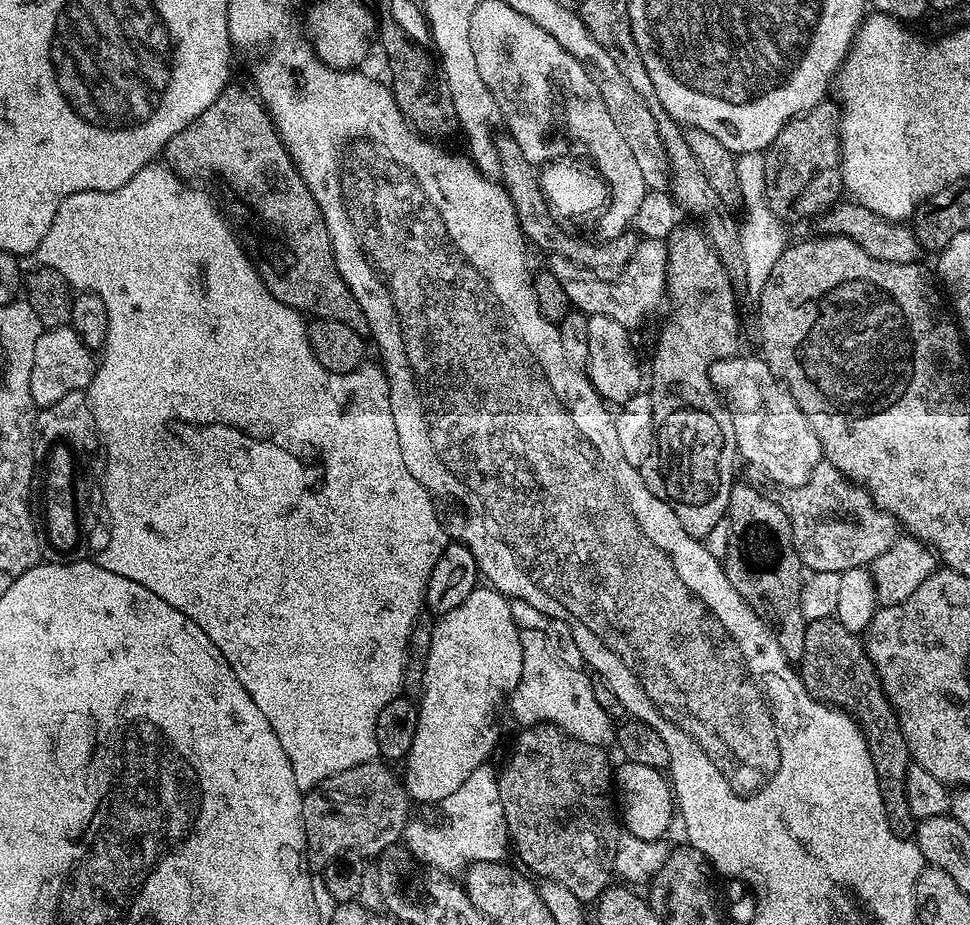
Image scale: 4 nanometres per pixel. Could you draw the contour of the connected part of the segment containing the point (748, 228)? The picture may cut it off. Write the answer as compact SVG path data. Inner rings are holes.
M759 152L741 153L736 162L736 184L740 202L746 208L746 214L739 223L740 230L740 267L744 272L746 290L752 300L759 299L762 288L770 278L775 263L781 258L788 245L783 221L770 210L765 198L765 162Z

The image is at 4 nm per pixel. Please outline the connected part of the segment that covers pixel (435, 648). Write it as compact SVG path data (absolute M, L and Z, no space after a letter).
M477 586L462 602L432 626L428 665L424 671L424 694L419 697L418 734L403 761L404 789L413 801L440 806L474 770L489 763L488 755L496 748L496 711L500 699L507 697L522 678L522 642L520 628L514 622L512 600L491 586Z

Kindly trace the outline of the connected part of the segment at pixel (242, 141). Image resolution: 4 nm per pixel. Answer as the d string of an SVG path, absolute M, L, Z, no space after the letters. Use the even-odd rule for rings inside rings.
M224 87L186 130L178 130L170 138L163 159L181 180L199 182L217 197L220 195L228 203L229 213L240 216L244 208L248 211L253 230L264 239L260 260L258 256L255 261L256 271L278 302L312 318L346 322L350 330L363 333L364 315L334 262L330 234L314 194L300 177L288 147L280 141L259 99L249 89L248 93L244 88L232 87Z

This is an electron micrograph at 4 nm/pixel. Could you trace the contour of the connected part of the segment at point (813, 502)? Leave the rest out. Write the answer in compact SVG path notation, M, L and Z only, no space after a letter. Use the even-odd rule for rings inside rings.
M821 462L806 483L797 488L786 489L780 484L771 482L765 485L762 488L763 495L768 496L770 502L774 502L779 508L783 508L790 518L792 545L800 556L801 565L808 567L809 564L809 569L842 573L851 568L871 565L872 561L878 558L878 554L890 550L890 546L898 535L896 519L890 513L882 511L870 498L865 488L845 478L833 464Z

